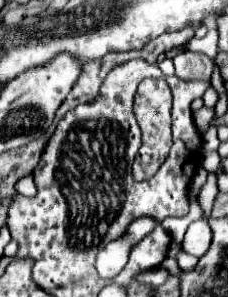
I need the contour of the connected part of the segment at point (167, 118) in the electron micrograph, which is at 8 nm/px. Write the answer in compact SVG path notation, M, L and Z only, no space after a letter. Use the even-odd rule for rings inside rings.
M171 104L169 110L133 110L141 126L141 148L133 162L133 178L149 180L165 162L171 148Z

